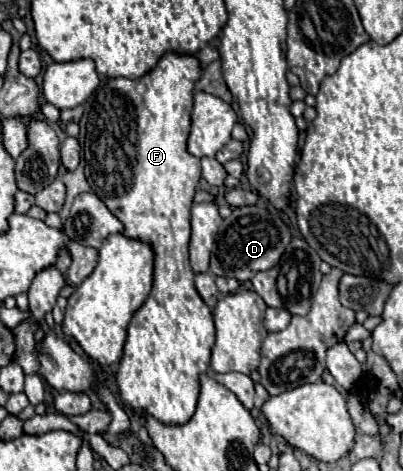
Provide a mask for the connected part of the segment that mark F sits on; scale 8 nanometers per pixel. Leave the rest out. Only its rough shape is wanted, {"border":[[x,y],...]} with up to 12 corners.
{"border":[[200,61],[96,91],[92,191],[154,251],[120,397],[192,417],[214,345],[188,261]]}

